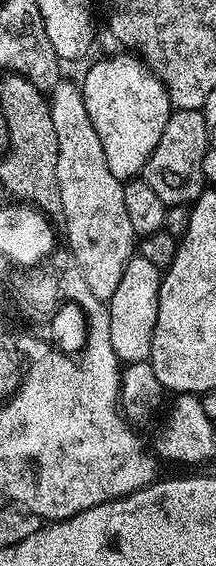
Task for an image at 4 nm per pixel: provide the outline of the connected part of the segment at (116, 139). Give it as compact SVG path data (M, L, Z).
M122 51L126 53L118 53L115 57L102 57L90 70L86 73L86 78L80 81L82 90L82 98L84 99L84 107L88 107L88 119L92 119L92 127L96 127L96 135L100 135L100 147L104 147L104 159L108 159L108 169L112 171L112 175L116 175L116 179L123 183L137 178L141 174L143 167L148 163L148 159L152 155L152 151L156 147L156 143L160 143L160 135L164 135L164 123L168 123L172 106L170 103L170 92L167 91L166 85L150 70L149 64L143 61L141 57L130 51Z

